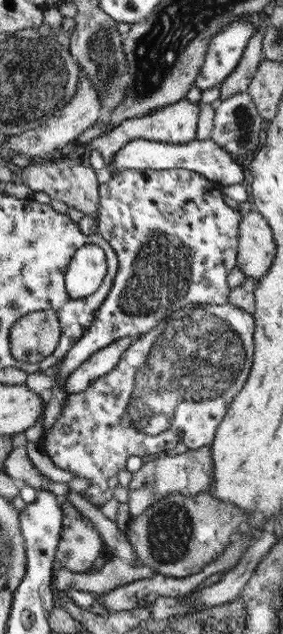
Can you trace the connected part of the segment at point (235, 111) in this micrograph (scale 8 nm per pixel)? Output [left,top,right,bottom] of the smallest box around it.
[210,90,264,165]

